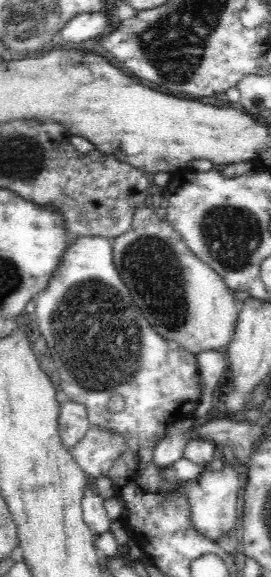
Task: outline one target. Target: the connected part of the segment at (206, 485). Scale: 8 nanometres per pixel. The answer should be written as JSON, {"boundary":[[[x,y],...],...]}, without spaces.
{"boundary":[[[224,466],[220,470],[205,470],[197,477],[181,483],[181,489],[177,494],[186,499],[190,524],[198,534],[217,542],[222,538],[222,534],[234,529],[238,486],[238,472],[230,466]]]}

